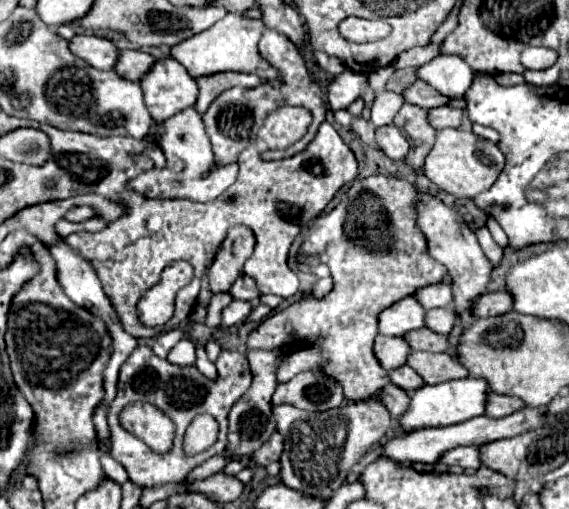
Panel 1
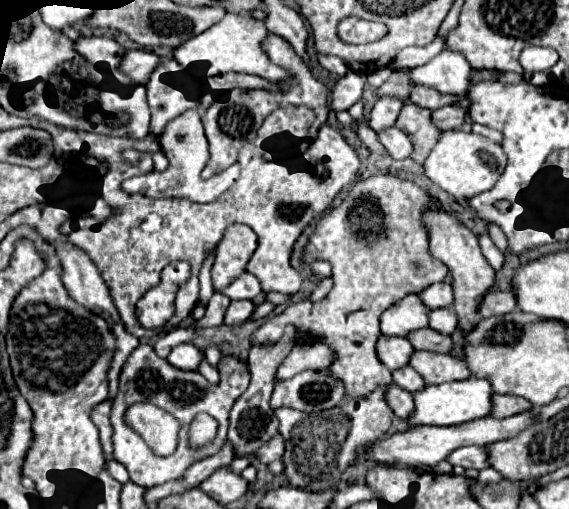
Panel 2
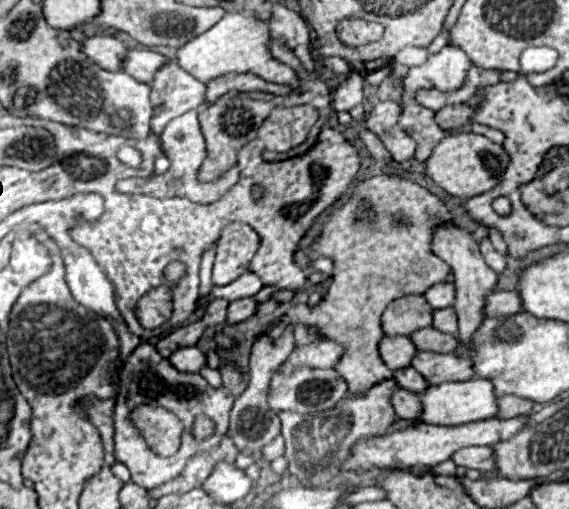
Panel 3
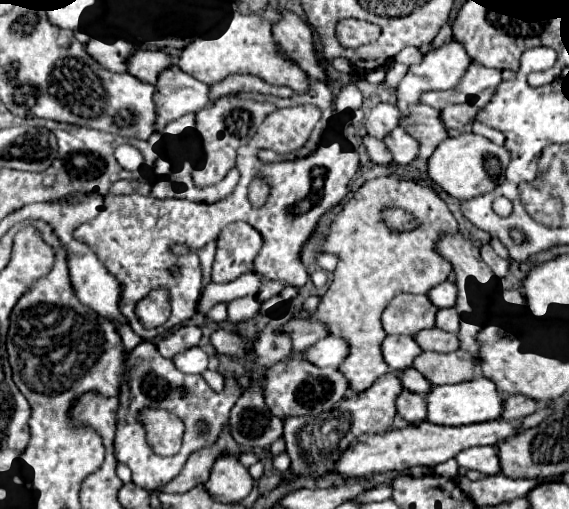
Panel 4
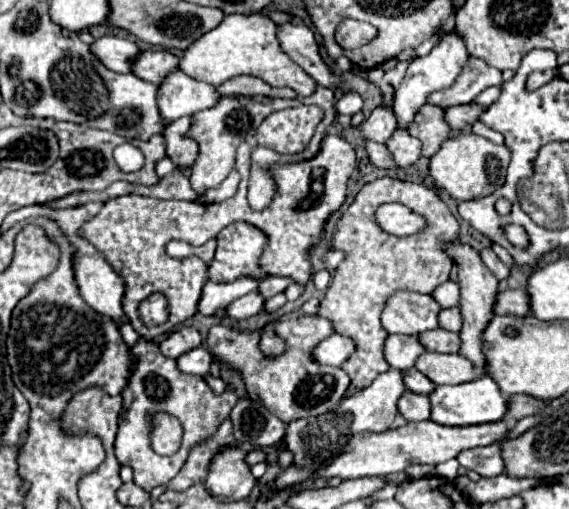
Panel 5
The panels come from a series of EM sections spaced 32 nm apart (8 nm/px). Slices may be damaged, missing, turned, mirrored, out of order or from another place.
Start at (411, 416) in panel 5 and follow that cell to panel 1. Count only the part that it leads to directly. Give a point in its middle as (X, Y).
(396, 400)

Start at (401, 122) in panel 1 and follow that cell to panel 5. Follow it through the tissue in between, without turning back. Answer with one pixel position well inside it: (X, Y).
(430, 127)

